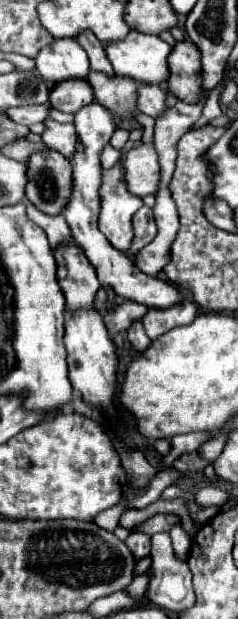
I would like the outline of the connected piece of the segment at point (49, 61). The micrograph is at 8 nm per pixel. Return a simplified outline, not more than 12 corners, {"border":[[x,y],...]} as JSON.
{"border":[[73,38],[53,40],[35,62],[47,82],[87,78],[87,54]]}

